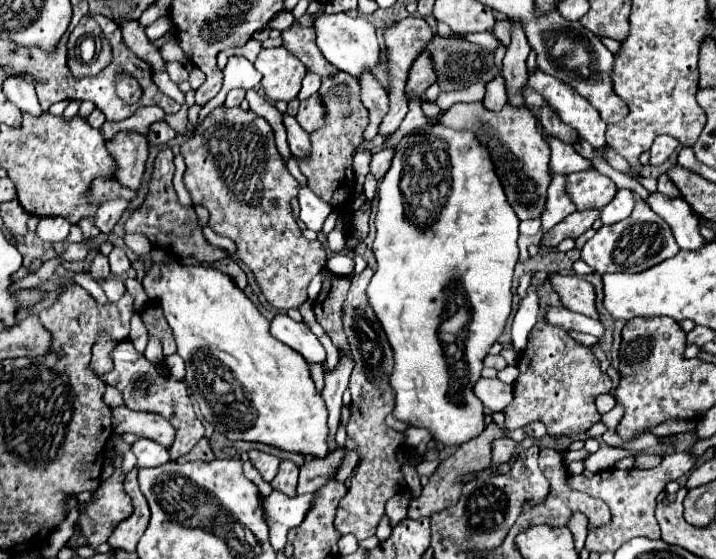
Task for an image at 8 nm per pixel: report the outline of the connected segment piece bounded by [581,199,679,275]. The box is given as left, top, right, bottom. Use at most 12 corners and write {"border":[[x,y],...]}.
{"border":[[637,199],[581,249],[597,273],[641,273],[679,251]]}

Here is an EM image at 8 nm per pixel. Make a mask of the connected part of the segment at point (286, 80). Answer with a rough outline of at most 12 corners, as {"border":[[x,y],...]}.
{"border":[[285,47],[261,49],[255,69],[273,101],[291,101],[305,65]]}

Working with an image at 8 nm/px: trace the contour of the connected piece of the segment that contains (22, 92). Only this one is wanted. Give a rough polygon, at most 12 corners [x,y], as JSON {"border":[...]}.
{"border":[[7,77],[3,93],[33,117],[43,115],[35,87],[23,77]]}

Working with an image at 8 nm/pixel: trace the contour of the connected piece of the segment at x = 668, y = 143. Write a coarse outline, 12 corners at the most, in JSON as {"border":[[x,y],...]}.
{"border":[[659,135],[651,145],[649,165],[669,159],[679,145],[669,135]]}

